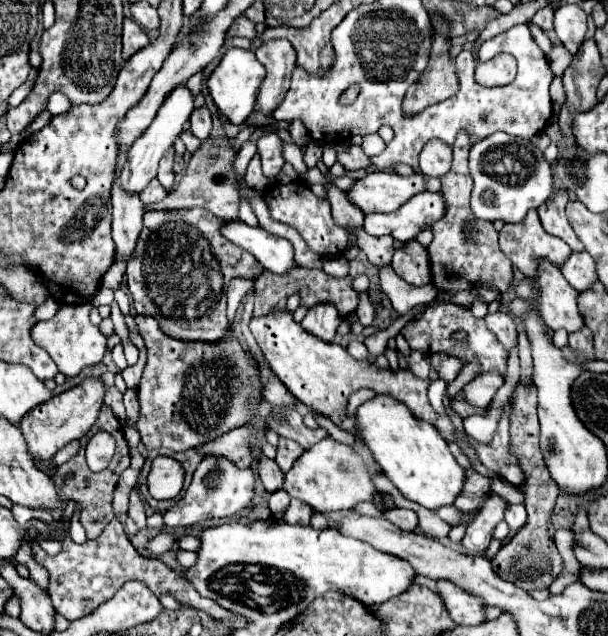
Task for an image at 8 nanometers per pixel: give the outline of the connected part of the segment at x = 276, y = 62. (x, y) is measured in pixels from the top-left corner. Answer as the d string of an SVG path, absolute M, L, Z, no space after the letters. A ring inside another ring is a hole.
M273 39L261 43L255 55L259 63L267 69L267 77L265 83L261 85L261 95L257 97L255 111L263 111L265 115L271 115L275 107L281 103L281 99L285 99L297 55L287 39Z

